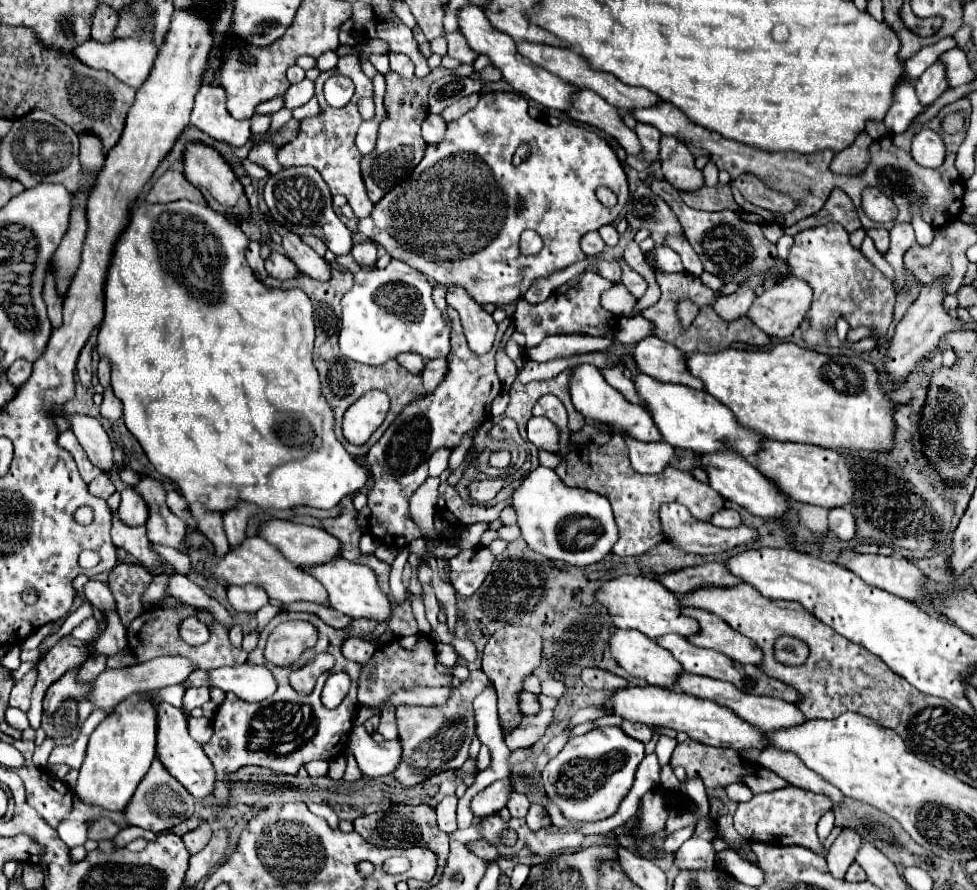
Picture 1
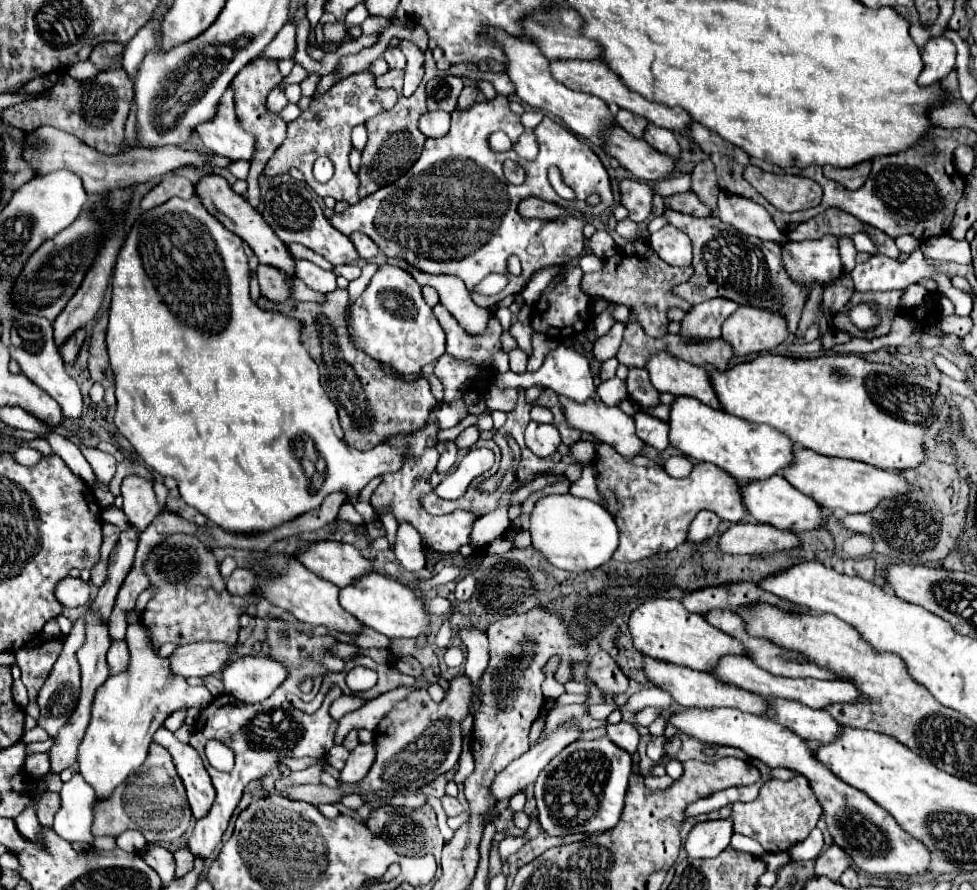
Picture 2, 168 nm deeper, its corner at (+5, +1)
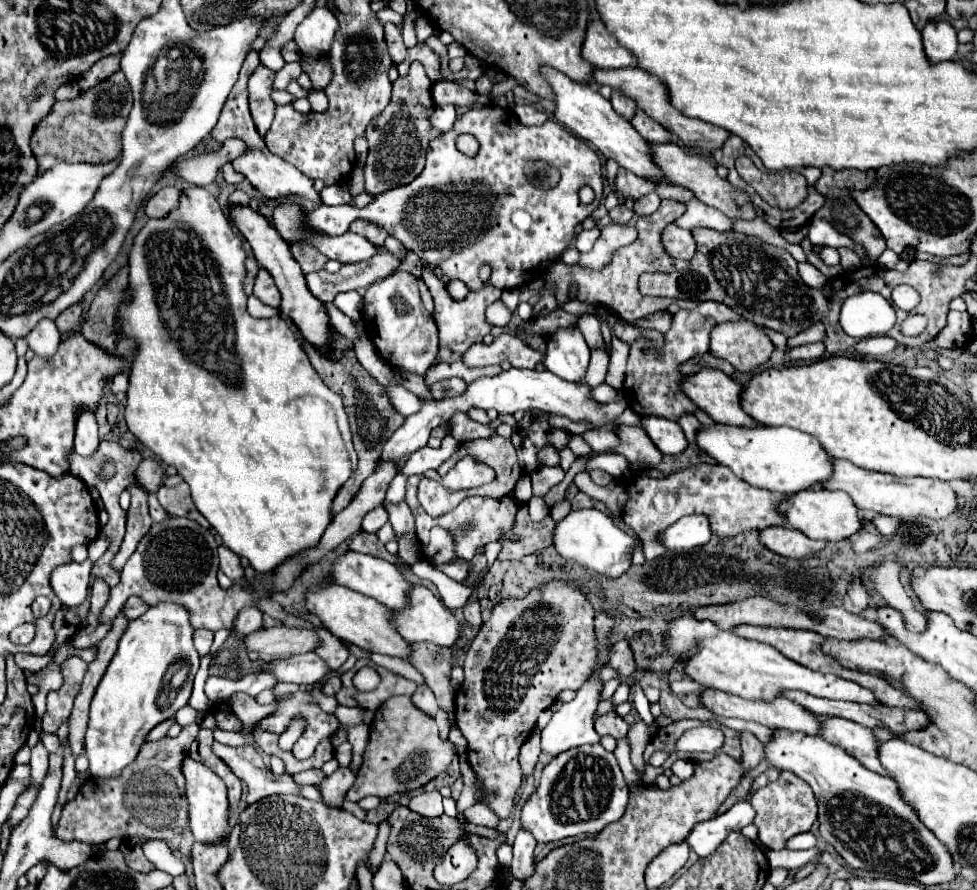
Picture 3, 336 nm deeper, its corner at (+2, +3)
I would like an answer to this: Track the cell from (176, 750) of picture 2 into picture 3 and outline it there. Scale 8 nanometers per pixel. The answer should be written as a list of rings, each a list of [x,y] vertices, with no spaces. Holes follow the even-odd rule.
[[[186,756],[182,764],[182,774],[186,778],[186,798],[188,798],[188,818],[190,818],[190,830],[194,834],[196,842],[202,844],[216,844],[228,838],[230,834],[230,824],[228,824],[228,794],[226,786],[210,768],[204,764],[190,760]]]

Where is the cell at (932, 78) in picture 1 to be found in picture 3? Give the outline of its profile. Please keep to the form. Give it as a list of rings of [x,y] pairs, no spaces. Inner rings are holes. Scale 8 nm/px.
[[[930,20],[930,24],[922,30],[924,38],[924,50],[930,62],[942,62],[952,60],[958,48],[956,30],[946,20]]]

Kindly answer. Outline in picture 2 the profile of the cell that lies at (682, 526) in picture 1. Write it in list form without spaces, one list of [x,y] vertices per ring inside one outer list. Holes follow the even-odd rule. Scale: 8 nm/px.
[[[737,522],[719,538],[719,550],[731,554],[761,554],[787,550],[797,546],[799,540],[793,532],[777,530],[769,524]]]

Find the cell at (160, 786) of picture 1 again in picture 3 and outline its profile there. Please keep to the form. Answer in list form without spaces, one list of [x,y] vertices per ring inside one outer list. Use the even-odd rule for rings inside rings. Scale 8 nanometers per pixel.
[[[190,724],[190,726],[184,726],[176,738],[160,738],[158,742],[142,744],[134,764],[130,764],[126,770],[128,776],[124,774],[114,780],[88,778],[80,786],[78,796],[64,806],[56,836],[66,842],[78,840],[78,842],[86,842],[86,844],[104,844],[110,838],[146,836],[146,838],[158,838],[158,840],[172,840],[174,836],[182,834],[184,828],[188,826],[188,800],[184,794],[184,776],[182,776],[180,764],[182,764],[184,756],[188,754],[188,748],[194,742],[198,730],[200,730],[198,724]]]

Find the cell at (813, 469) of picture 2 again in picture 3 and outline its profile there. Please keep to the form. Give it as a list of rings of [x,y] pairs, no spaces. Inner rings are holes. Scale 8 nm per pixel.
[[[834,460],[834,474],[828,482],[822,484],[822,488],[844,490],[862,510],[872,510],[886,516],[898,516],[904,520],[916,520],[920,516],[942,520],[948,518],[958,508],[956,502],[958,496],[948,482],[940,482],[932,478],[896,478],[890,474],[858,468],[848,460]]]

